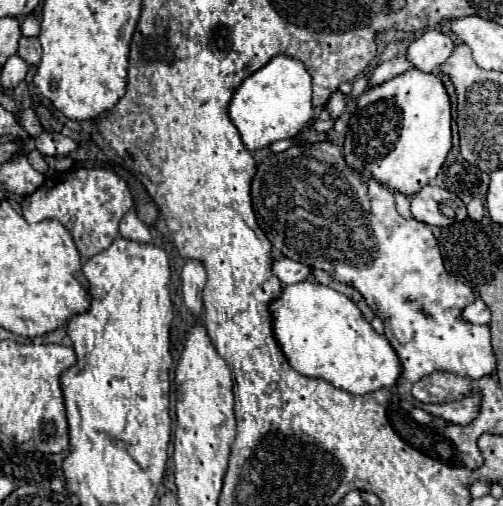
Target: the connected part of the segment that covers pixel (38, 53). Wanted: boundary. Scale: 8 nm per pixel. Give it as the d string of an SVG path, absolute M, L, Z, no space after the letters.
M20 38L18 46L18 56L28 64L28 66L38 66L42 58L42 46L38 38Z

